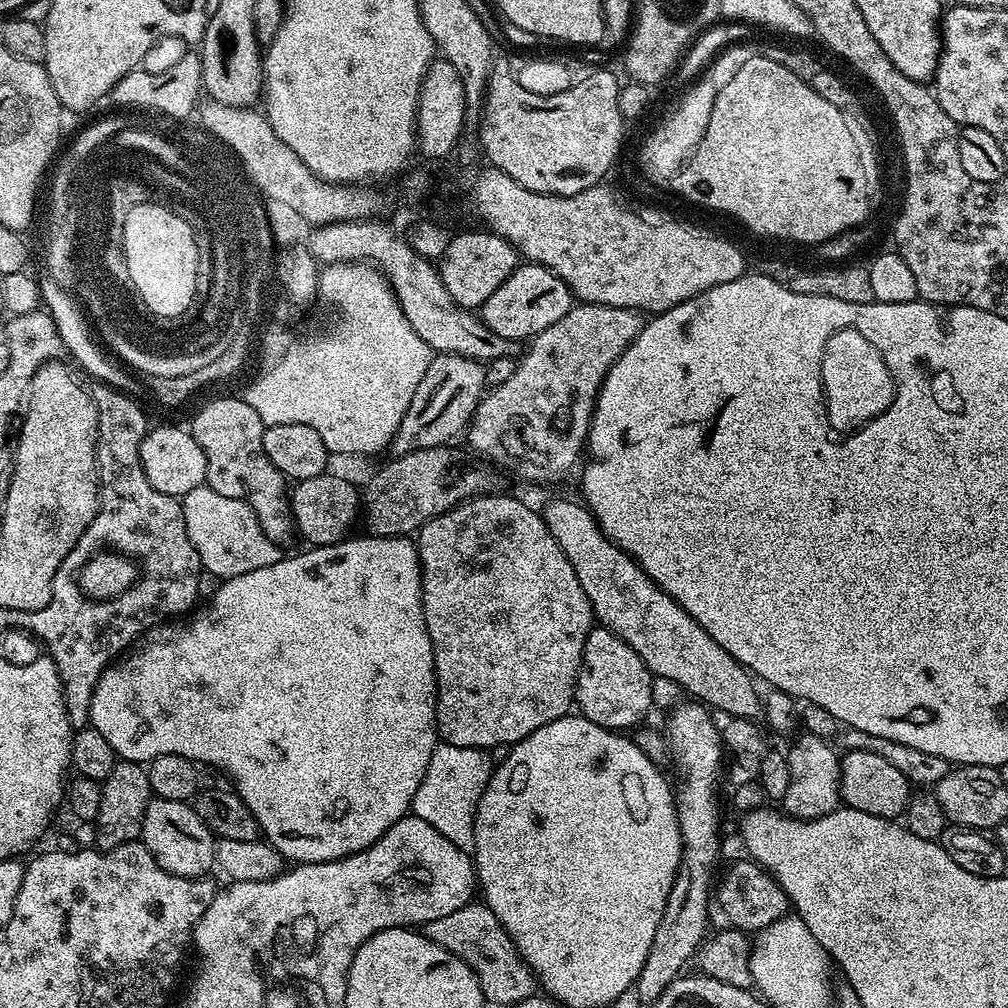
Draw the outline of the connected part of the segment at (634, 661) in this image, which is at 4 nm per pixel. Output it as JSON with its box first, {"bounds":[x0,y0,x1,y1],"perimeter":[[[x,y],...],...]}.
{"bounds":[574,626,654,729],"perimeter":[[[603,626],[593,627],[582,650],[580,673],[576,675],[574,700],[579,715],[603,728],[635,729],[645,723],[644,715],[653,711],[653,679],[654,675],[643,664],[642,658],[618,634]]]}

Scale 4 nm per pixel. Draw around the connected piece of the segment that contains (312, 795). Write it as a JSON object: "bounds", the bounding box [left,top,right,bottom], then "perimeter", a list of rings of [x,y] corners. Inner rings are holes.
{"bounds":[90,536,438,864],"perimeter":[[[403,536],[365,538],[366,540],[352,539],[345,538],[339,540],[336,544],[312,546],[307,549],[309,552],[300,552],[297,556],[290,557],[289,560],[288,557],[281,558],[278,562],[274,562],[274,566],[262,566],[262,570],[250,570],[248,574],[227,577],[223,581],[221,589],[218,590],[218,594],[213,596],[210,603],[205,607],[208,609],[201,616],[193,615],[191,618],[180,618],[175,622],[161,622],[156,627],[149,628],[147,632],[143,633],[142,639],[139,641],[140,652],[129,651],[123,658],[109,664],[98,678],[90,706],[91,727],[96,728],[98,734],[102,734],[102,738],[106,738],[106,742],[110,742],[110,746],[116,751],[120,760],[147,762],[153,760],[161,752],[169,752],[170,754],[182,754],[201,765],[213,764],[214,767],[221,768],[232,779],[230,781],[231,787],[242,798],[242,802],[246,802],[246,806],[250,806],[250,814],[254,814],[263,839],[267,843],[273,844],[283,854],[285,861],[295,862],[296,864],[317,864],[331,860],[345,860],[350,854],[366,850],[378,838],[382,838],[382,834],[386,834],[386,830],[390,830],[390,826],[394,826],[394,822],[398,822],[403,816],[409,815],[414,794],[418,790],[418,786],[422,786],[426,766],[430,766],[430,758],[438,743],[436,731],[436,667],[434,666],[434,650],[430,642],[430,634],[426,630],[424,603],[420,597],[420,554],[416,551],[415,543]]]}

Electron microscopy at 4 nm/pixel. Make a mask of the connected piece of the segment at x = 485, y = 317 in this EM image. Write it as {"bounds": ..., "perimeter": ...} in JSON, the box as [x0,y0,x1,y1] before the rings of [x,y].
{"bounds":[478,262,574,341],"perimeter":[[[531,262],[521,263],[512,271],[510,278],[486,298],[486,302],[478,309],[478,316],[486,327],[506,340],[527,341],[537,336],[546,326],[554,326],[558,318],[562,318],[574,306],[572,291],[566,286],[558,274],[548,268]]]}

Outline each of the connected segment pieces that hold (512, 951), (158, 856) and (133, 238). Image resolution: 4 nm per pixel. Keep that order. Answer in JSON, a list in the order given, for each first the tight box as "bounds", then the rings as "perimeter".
[{"bounds":[423,902,538,1006],"perimeter":[[[469,902],[462,910],[454,910],[454,914],[446,914],[446,918],[438,918],[434,922],[423,925],[423,935],[442,946],[450,954],[454,954],[466,966],[470,966],[478,978],[478,986],[482,990],[485,1001],[492,1004],[508,1004],[514,1006],[537,991],[538,981],[532,969],[520,957],[520,951],[506,934],[502,922],[483,902]]]},{"bounds":[140,798,217,877],"perimeter":[[[153,798],[146,806],[146,814],[142,818],[140,840],[150,850],[150,854],[170,874],[203,877],[213,871],[216,862],[217,837],[198,818],[195,807],[183,800],[161,800]]]},{"bounds":[124,203,196,316],"perimeter":[[[163,203],[134,206],[126,215],[124,256],[130,278],[142,300],[156,315],[180,316],[194,302],[196,247],[192,227]]]}]

